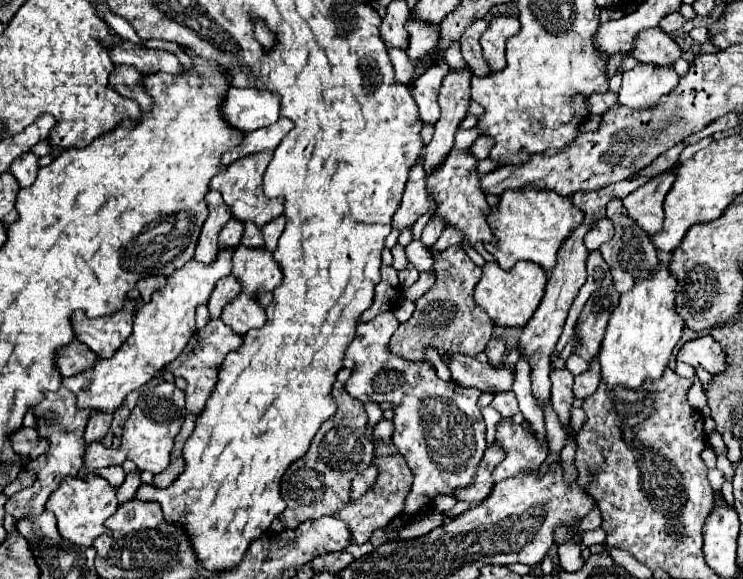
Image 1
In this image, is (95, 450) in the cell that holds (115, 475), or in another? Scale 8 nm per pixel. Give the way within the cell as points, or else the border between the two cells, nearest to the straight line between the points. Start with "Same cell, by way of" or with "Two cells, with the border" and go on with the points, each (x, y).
Two cells, with the border (95, 472), (100, 468), (122, 465)

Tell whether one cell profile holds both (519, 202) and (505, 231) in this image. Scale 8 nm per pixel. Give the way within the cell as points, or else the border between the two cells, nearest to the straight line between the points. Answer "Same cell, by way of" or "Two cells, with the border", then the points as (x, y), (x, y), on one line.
Same cell, by way of (515, 221)

